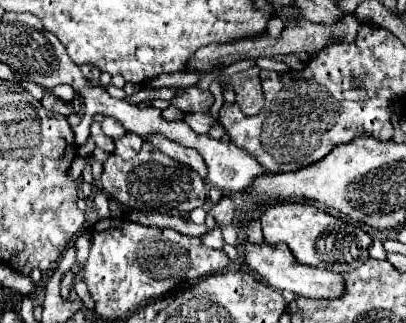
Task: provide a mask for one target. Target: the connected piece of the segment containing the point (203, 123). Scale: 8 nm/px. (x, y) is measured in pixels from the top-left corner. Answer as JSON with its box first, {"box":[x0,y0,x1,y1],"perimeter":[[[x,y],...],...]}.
{"box":[184,113,208,135],"perimeter":[[[188,113],[188,115],[184,115],[184,121],[192,127],[194,133],[198,133],[198,135],[208,133],[208,113]]]}

